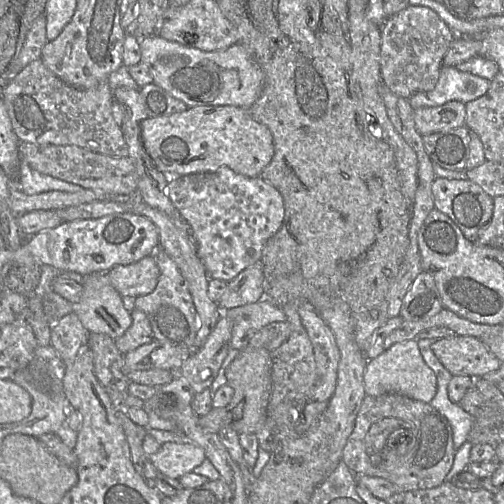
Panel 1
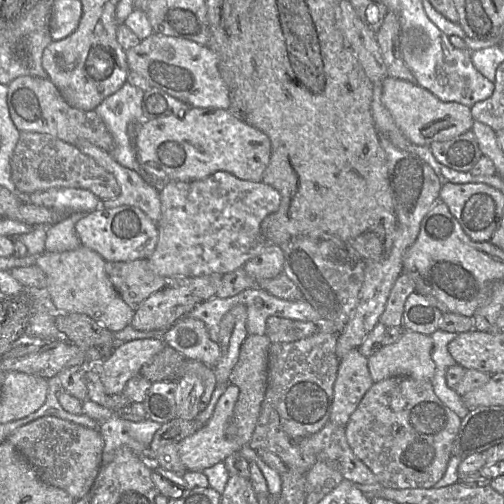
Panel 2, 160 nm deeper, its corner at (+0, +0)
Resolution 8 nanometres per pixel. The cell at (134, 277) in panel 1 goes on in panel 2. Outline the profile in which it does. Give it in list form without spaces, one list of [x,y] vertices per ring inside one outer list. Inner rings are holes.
[[[217,171],[194,181],[170,181],[160,191],[161,217],[158,242],[148,257],[151,269],[165,278],[226,274],[243,267],[264,249],[267,242],[260,231],[263,219],[278,210],[280,193],[263,181],[242,180],[226,171]]]

